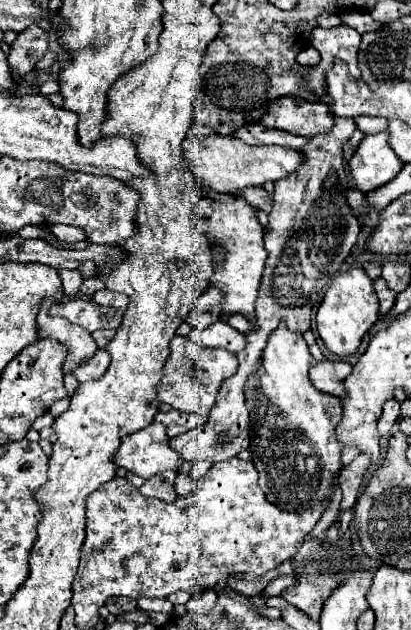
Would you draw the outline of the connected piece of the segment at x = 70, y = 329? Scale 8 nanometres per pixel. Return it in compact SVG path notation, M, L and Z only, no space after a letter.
M44 299L44 303L40 303L40 313L38 313L38 339L50 337L60 341L66 349L66 361L64 361L64 371L72 373L80 361L88 359L94 355L94 351L98 349L92 335L88 331L84 331L82 327L68 323L62 317L48 317L48 309L54 305L54 299Z

